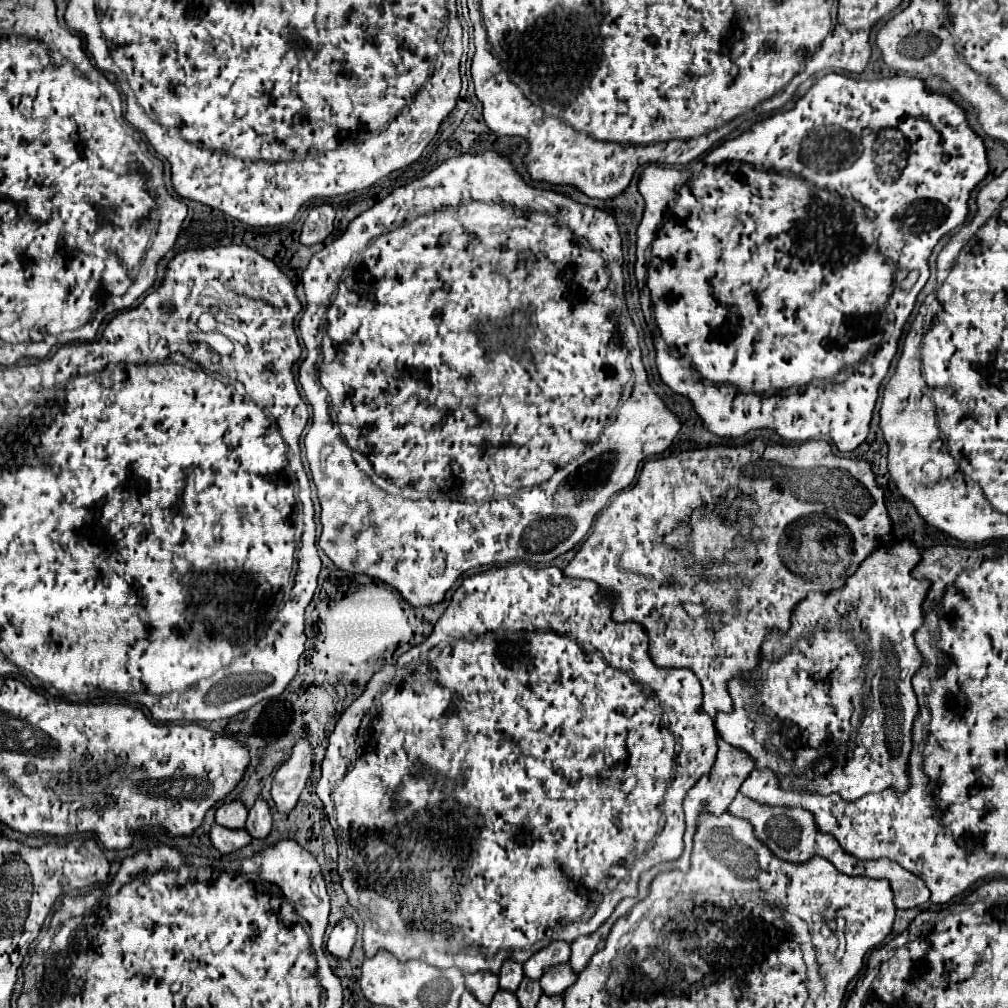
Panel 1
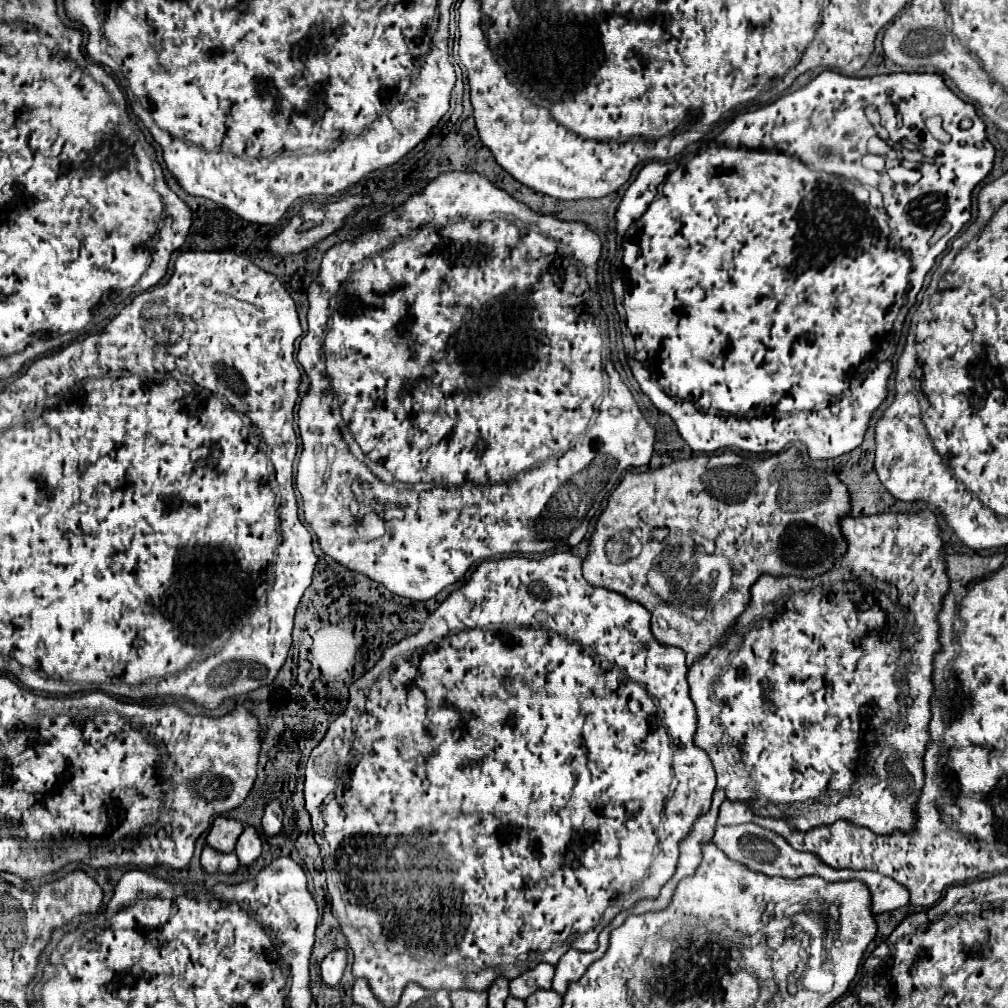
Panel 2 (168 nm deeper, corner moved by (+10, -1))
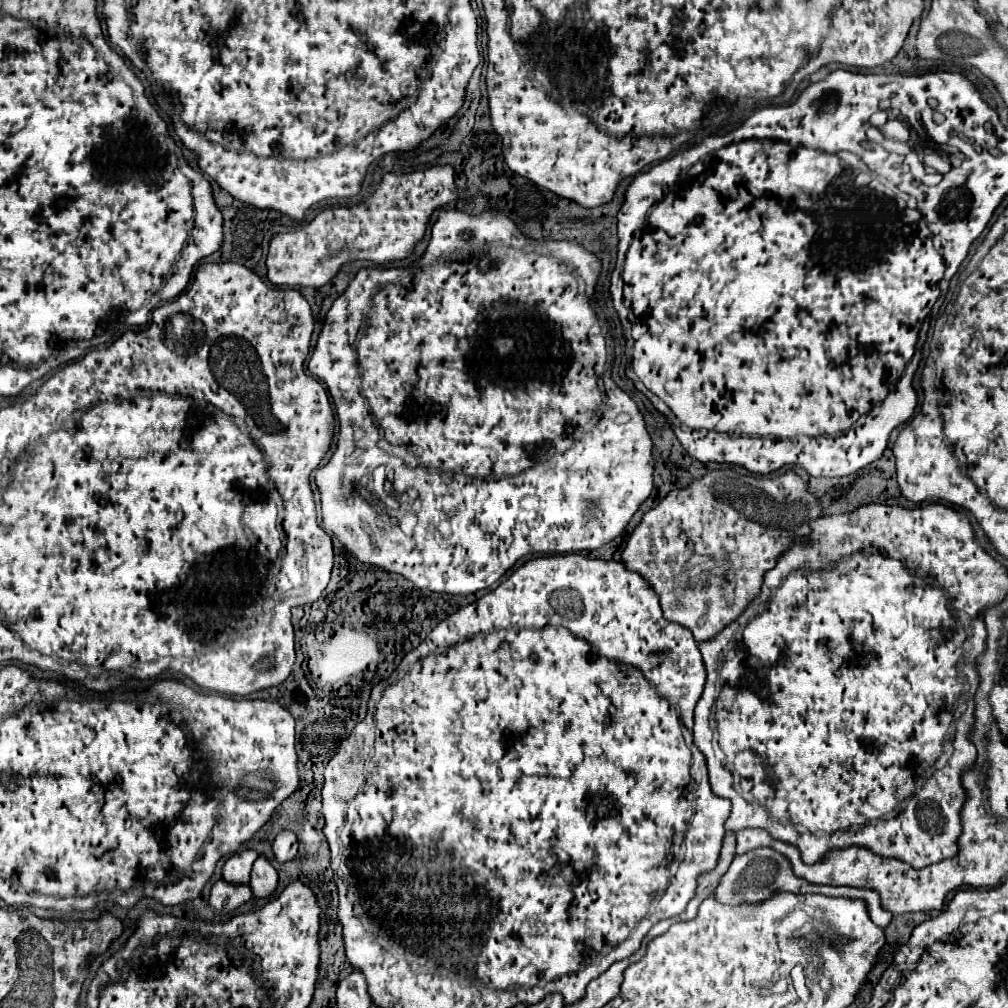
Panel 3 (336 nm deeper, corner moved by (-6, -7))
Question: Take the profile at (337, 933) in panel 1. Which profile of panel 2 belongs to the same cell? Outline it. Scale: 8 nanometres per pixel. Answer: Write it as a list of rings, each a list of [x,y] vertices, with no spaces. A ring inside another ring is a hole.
[[[334,950],[320,964],[322,982],[326,986],[330,986],[330,988],[336,988],[340,984],[340,980],[342,980],[344,968],[346,968],[346,952],[344,950]]]

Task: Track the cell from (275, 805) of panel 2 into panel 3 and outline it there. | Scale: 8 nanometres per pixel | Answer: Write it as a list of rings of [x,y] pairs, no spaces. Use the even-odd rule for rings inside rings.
[[[282,830],[276,836],[272,848],[274,848],[274,854],[276,854],[278,862],[288,862],[298,852],[298,838],[296,838],[296,834],[292,830]]]

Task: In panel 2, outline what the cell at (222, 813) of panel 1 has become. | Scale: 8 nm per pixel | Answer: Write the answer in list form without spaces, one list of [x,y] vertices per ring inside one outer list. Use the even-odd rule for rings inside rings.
[[[218,816],[212,824],[212,830],[206,838],[206,844],[210,848],[214,848],[216,852],[232,852],[234,846],[236,846],[236,840],[238,836],[242,834],[242,824],[238,820],[232,820],[232,818],[224,818],[224,816]]]

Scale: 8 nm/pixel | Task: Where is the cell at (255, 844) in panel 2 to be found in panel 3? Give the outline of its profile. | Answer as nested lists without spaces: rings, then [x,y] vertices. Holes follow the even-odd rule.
[[[260,854],[252,866],[252,878],[250,878],[252,894],[258,898],[270,896],[276,890],[276,884],[278,884],[278,872],[270,864],[270,860]]]

